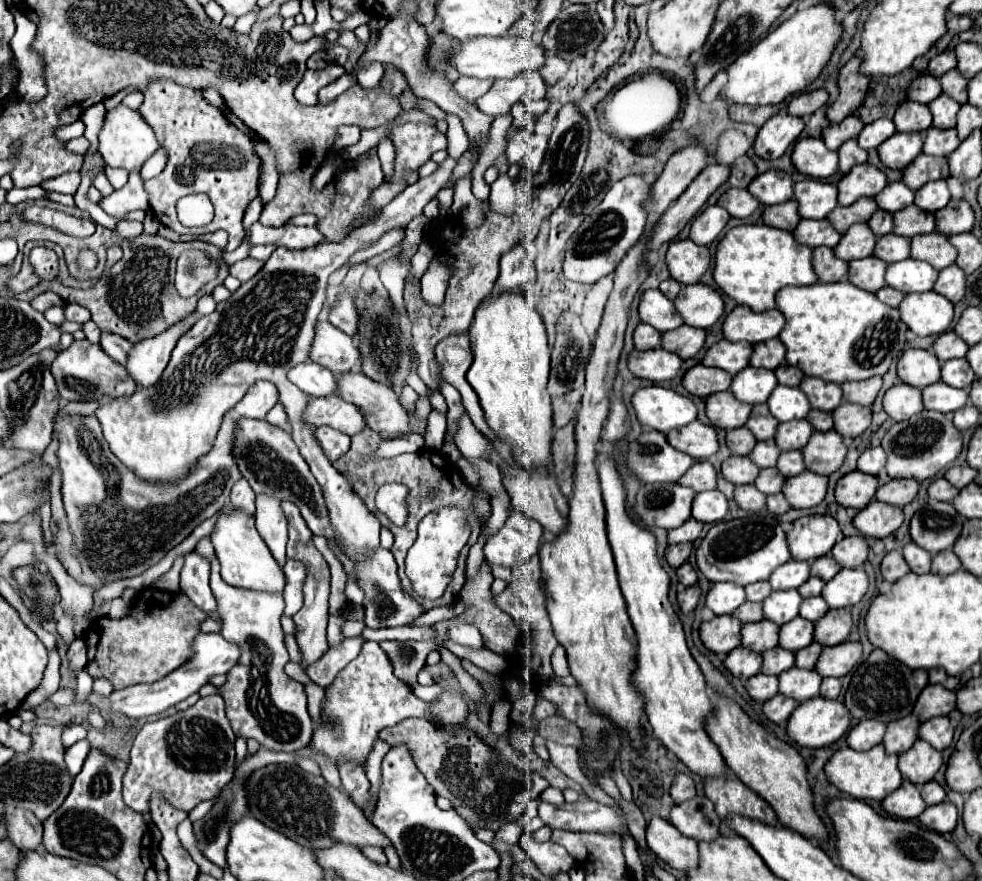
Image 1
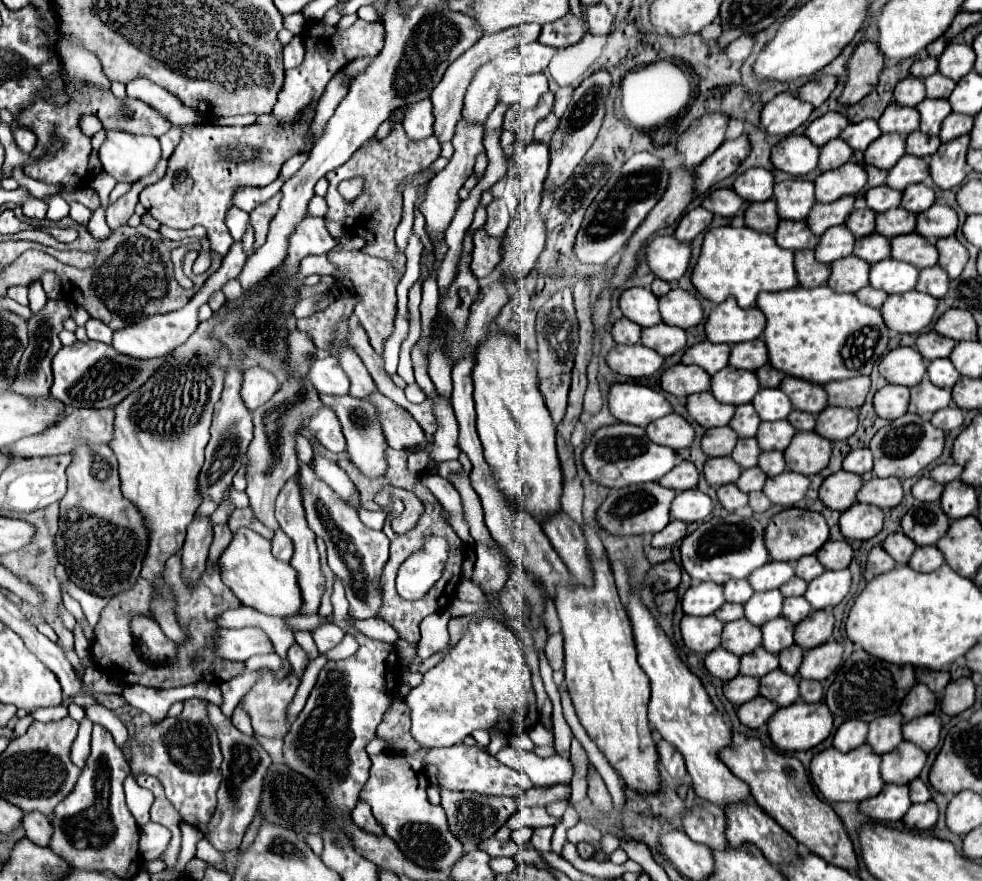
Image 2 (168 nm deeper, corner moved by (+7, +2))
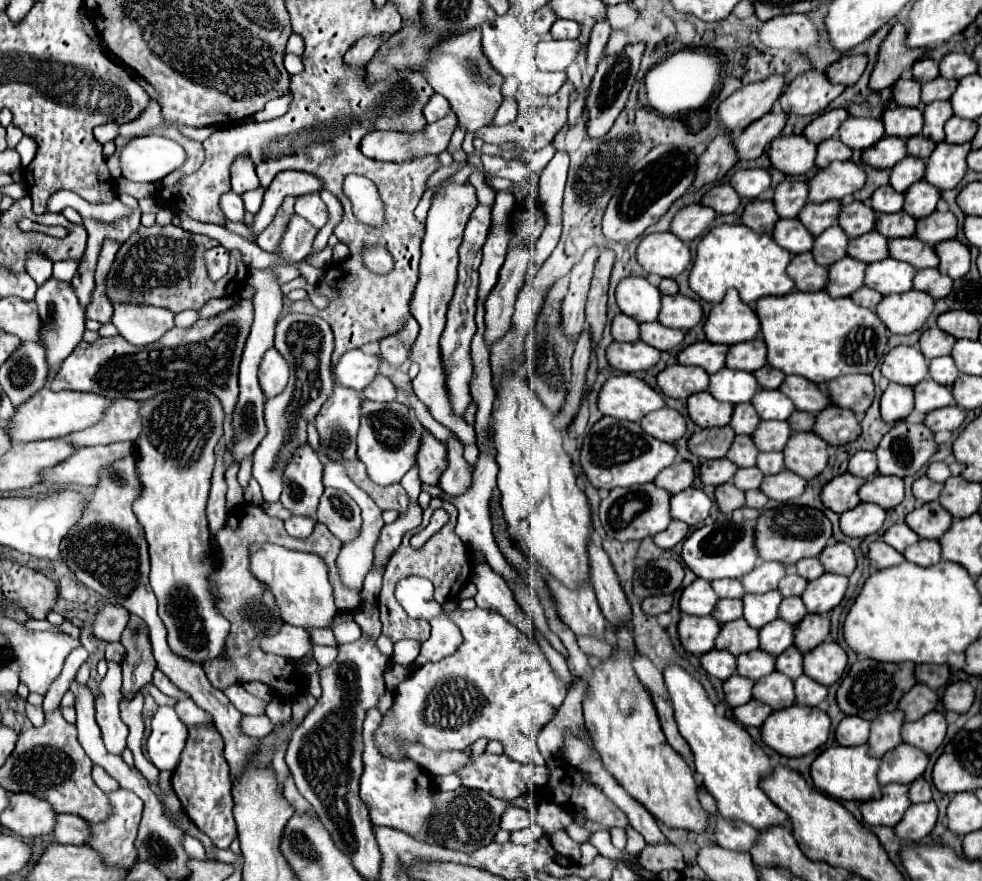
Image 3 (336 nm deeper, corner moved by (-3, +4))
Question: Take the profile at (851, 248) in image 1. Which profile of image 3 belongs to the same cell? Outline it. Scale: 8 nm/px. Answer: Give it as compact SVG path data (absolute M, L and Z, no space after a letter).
M838 224L830 226L820 236L816 236L816 242L812 248L814 260L822 266L832 266L834 262L838 262L840 258L846 256L848 242L850 242L848 234Z

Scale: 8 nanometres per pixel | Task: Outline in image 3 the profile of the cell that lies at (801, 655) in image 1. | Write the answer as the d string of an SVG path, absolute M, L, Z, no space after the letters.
M790 646L786 652L782 652L776 658L776 670L786 674L788 678L796 680L804 670L802 670L802 652L796 646Z

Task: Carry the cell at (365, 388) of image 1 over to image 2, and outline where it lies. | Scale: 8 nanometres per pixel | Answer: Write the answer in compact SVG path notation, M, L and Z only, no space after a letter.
M374 392L370 396L370 402L376 404L376 408L380 410L380 422L390 448L414 452L428 444L428 438L422 432L422 428L416 424L416 420L400 406L392 404L392 400Z

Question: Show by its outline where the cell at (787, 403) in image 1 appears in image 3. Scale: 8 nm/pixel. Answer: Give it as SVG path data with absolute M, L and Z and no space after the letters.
M760 390L752 398L752 404L762 420L788 420L796 410L790 398L786 398L780 390Z

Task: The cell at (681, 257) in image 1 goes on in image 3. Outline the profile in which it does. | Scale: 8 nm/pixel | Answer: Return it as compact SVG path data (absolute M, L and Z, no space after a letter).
M672 232L644 236L636 254L642 268L660 278L676 278L692 262L690 248Z

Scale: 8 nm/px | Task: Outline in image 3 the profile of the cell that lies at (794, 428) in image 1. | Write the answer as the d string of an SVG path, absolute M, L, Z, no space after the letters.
M768 420L768 422L760 422L752 438L760 452L772 452L772 450L784 450L790 436L792 436L792 430L788 422Z

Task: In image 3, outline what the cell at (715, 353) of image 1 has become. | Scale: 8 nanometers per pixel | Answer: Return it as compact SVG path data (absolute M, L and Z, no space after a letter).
M696 342L686 346L678 354L680 364L694 364L704 368L708 374L716 374L726 366L726 354L730 346L726 344L712 344L712 342Z

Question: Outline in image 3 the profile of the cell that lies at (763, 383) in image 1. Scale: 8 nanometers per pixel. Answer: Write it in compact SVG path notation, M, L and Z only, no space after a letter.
M722 368L710 376L710 394L722 402L750 402L758 390L758 380L750 372Z

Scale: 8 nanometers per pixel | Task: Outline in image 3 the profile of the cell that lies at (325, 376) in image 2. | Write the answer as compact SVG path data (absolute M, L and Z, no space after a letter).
M350 350L334 366L334 376L340 386L360 392L374 380L374 376L378 374L378 366L378 356L366 354L364 350Z

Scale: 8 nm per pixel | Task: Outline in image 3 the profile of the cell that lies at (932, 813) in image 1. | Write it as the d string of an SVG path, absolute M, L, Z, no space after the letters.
M934 800L924 804L912 804L910 810L906 810L902 822L898 822L894 830L900 838L918 842L932 832L936 818L938 818L938 806Z

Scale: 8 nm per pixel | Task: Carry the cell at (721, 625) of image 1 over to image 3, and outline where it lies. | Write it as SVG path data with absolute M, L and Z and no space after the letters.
M684 614L678 624L678 634L682 646L700 656L714 650L714 642L722 630L722 624L712 616L688 616Z

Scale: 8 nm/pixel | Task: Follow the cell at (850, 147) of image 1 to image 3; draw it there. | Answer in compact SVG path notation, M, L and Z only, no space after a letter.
M830 138L826 142L818 144L818 154L816 154L816 166L826 168L834 160L850 160L852 150L842 144L838 138Z

